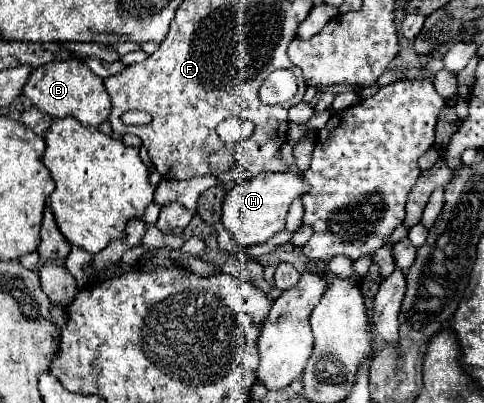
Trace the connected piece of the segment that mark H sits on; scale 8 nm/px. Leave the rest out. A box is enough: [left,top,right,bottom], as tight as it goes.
[222,171,308,249]

